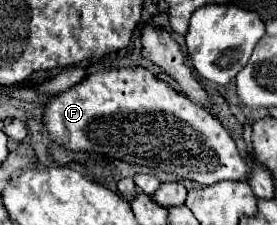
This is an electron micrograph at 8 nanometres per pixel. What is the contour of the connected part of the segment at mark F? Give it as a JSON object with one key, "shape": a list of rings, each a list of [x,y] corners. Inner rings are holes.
{"shape":[[[143,66],[105,68],[95,74],[89,74],[69,90],[51,96],[43,110],[43,124],[53,142],[63,146],[65,150],[73,152],[105,150],[107,156],[125,160],[129,164],[161,170],[177,178],[187,178],[205,186],[211,186],[221,180],[241,180],[251,172],[249,164],[245,162],[231,134],[221,126],[221,122],[209,110],[193,104],[185,94],[177,92],[173,86],[169,86]]]}

